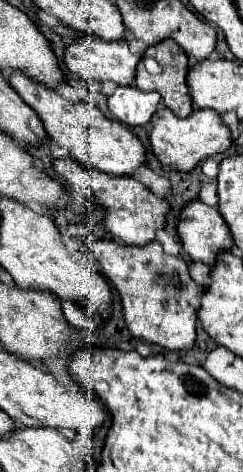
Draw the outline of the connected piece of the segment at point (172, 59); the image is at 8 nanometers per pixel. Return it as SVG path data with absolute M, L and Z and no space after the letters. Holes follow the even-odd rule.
M167 40L165 44L149 46L149 48L145 50L142 60L143 62L139 62L139 66L137 66L135 86L137 86L139 90L143 90L143 92L159 92L161 98L163 98L163 104L165 104L169 110L173 110L179 118L189 116L189 114L193 112L193 102L189 102L189 88L187 88L189 60L187 60L185 50L183 50L179 44L173 44L173 40ZM162 68L163 72L161 72ZM156 74L157 76L153 76Z

